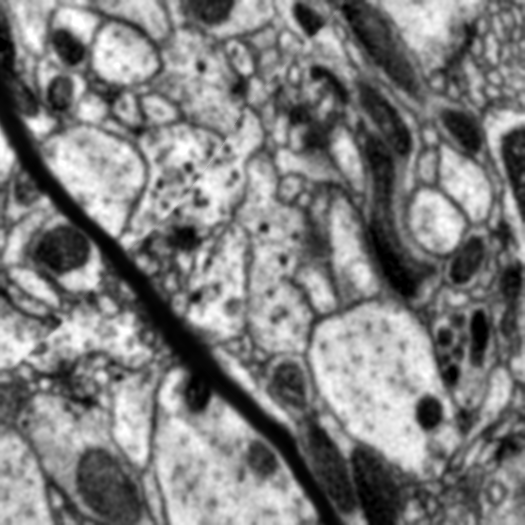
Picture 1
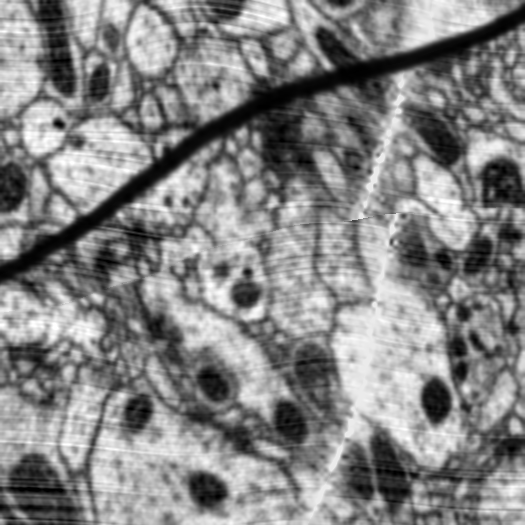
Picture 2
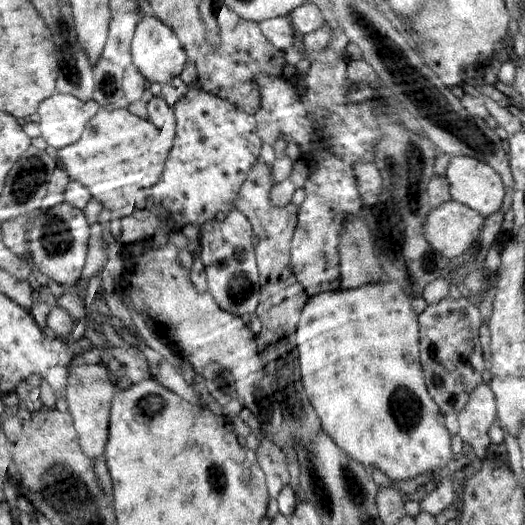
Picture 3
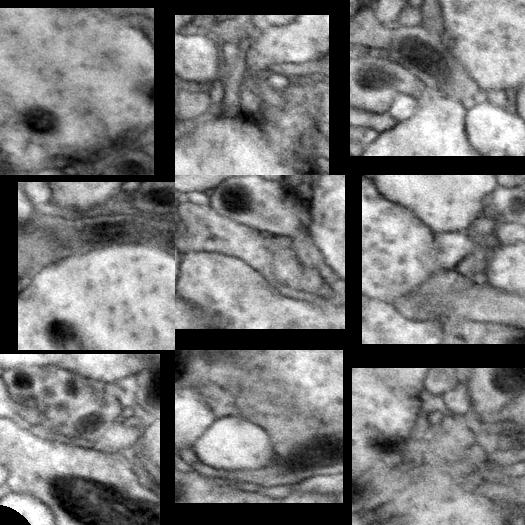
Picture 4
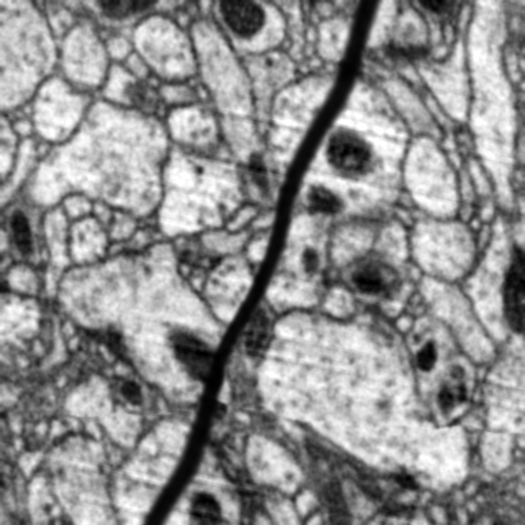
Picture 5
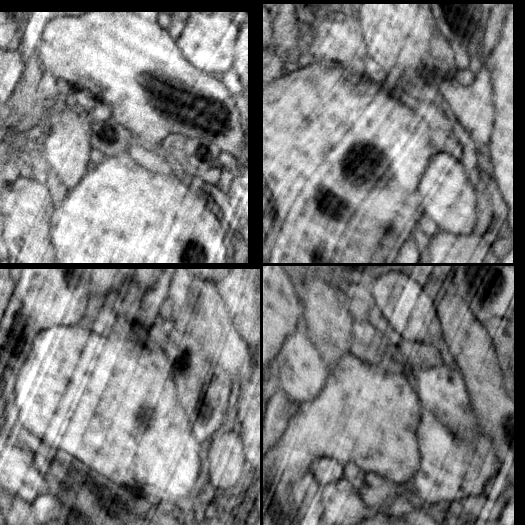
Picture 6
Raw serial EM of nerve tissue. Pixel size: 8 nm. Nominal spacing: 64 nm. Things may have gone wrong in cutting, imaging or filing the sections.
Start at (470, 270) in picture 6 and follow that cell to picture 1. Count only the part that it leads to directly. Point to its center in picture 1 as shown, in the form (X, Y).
(229, 2)

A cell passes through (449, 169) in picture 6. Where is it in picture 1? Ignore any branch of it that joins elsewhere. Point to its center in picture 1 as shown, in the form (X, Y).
(462, 178)

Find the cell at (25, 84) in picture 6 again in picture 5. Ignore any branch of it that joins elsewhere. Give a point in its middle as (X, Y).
(56, 223)

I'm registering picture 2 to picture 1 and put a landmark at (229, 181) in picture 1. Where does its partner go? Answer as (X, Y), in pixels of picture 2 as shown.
(185, 178)

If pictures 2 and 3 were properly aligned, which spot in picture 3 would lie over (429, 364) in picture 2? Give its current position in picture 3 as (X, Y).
(397, 370)

